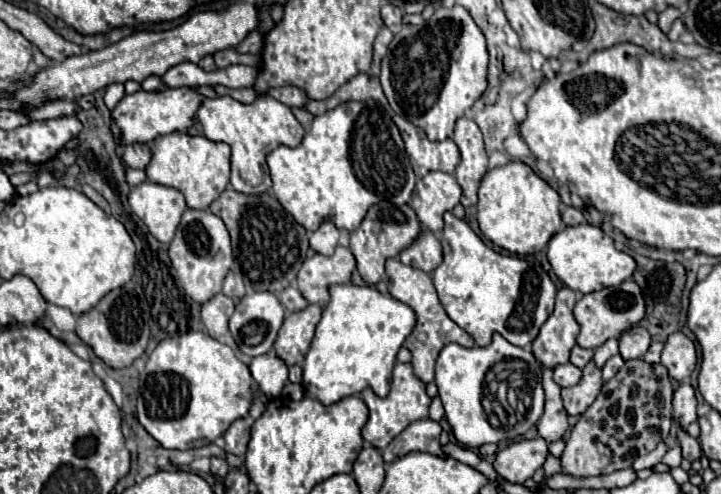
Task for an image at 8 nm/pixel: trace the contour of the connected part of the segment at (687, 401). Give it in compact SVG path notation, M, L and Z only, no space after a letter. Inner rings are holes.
M681 382L673 394L673 418L687 428L691 422L697 420L697 400L693 386L689 382Z

